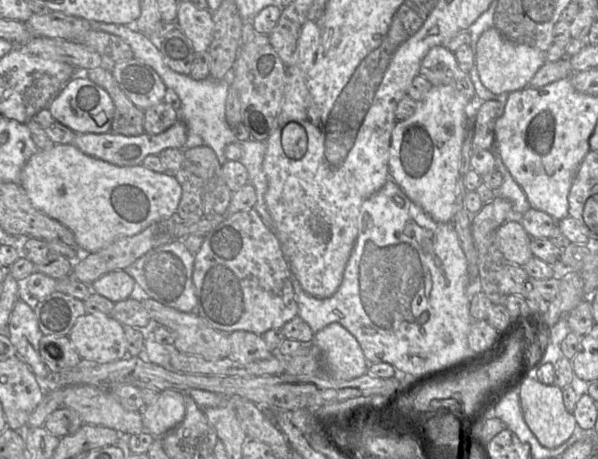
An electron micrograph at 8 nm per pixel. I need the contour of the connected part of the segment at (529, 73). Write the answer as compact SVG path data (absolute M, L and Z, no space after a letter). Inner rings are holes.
M495 27L482 33L477 42L476 54L480 80L494 94L511 93L529 86L533 76L546 63L545 52L509 41Z

